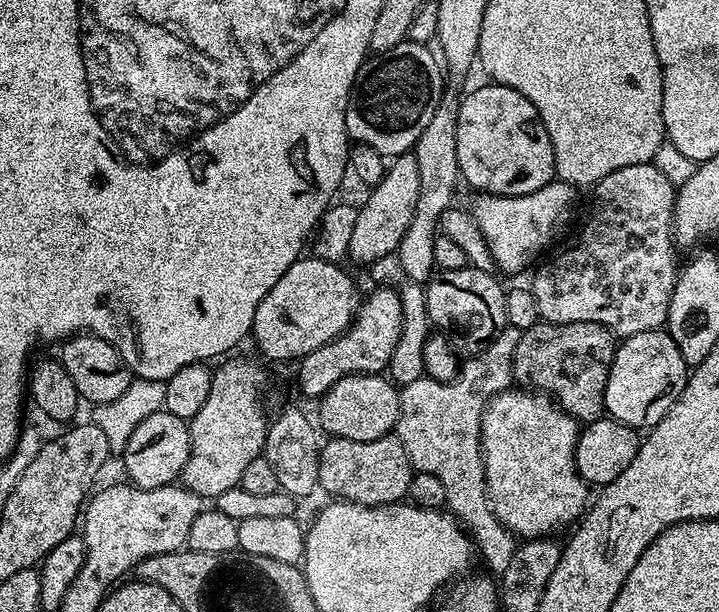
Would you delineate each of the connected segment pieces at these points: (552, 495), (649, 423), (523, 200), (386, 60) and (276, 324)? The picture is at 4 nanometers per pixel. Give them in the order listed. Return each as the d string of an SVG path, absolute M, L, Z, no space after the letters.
M512 386L492 397L484 407L480 449L484 455L484 476L488 480L488 501L498 522L506 525L513 536L528 540L548 538L556 534L552 532L567 529L581 519L590 500L590 485L576 469L577 435L578 421L547 394L533 394Z
M666 330L643 332L633 336L625 336L619 341L616 353L610 366L610 378L606 382L604 395L604 410L611 419L622 422L637 430L647 430L654 427L674 406L678 394L686 386L690 375L690 365L682 358L678 346L674 346L674 338Z
M553 179L552 183L525 196L477 195L470 205L472 217L482 230L484 242L490 246L496 268L504 272L520 272L528 268L567 226L576 212L577 185Z
M406 39L398 46L390 46L390 50L377 52L365 59L364 65L358 70L356 84L346 106L346 130L349 141L366 143L385 158L395 158L413 151L419 136L434 117L445 87L441 61L437 53L432 53L430 49L431 47Z
M308 254L292 263L290 270L270 286L270 294L266 294L266 298L258 302L258 310L254 310L250 333L265 361L298 362L310 354L310 350L337 340L352 325L361 297L356 296L356 284L342 268L339 263Z

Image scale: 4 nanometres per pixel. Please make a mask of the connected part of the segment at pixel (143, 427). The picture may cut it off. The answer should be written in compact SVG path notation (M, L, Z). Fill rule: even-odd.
M166 411L150 414L150 418L138 422L130 434L122 453L124 472L129 481L138 488L161 488L180 480L180 471L192 453L189 421Z

